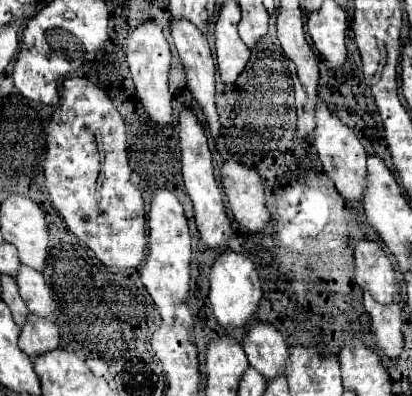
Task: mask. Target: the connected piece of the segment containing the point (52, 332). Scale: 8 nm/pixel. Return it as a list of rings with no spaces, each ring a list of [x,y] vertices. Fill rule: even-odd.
[[[28,313],[26,323],[20,327],[18,345],[30,357],[60,347],[60,333],[56,323],[52,323],[46,317]]]

